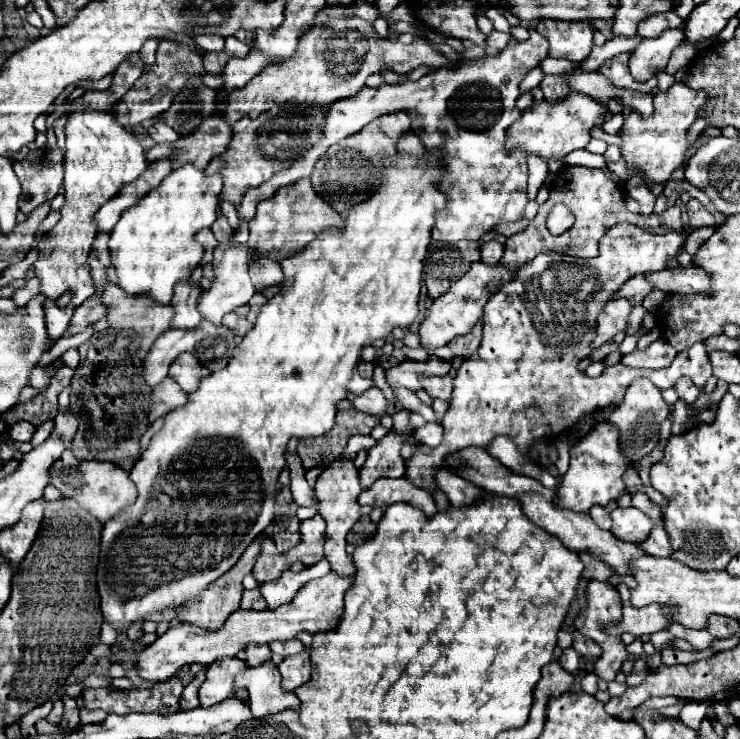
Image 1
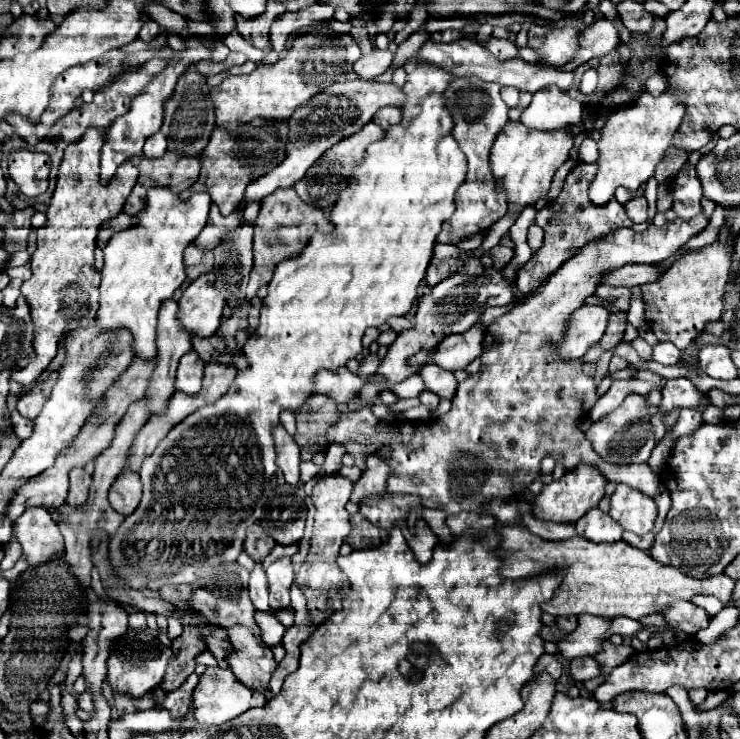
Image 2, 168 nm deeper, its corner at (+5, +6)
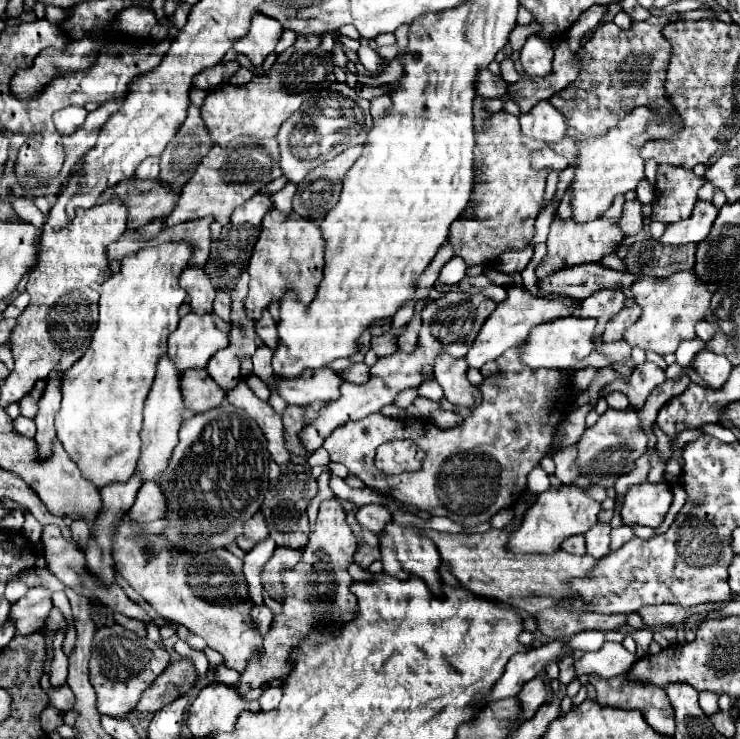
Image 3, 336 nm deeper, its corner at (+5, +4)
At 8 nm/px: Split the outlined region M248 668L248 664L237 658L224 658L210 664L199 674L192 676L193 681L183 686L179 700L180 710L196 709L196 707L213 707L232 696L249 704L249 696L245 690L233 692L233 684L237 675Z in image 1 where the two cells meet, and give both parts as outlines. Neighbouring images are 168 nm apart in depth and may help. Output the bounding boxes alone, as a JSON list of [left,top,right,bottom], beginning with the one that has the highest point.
[[199,658,249,707],[179,672,205,710]]

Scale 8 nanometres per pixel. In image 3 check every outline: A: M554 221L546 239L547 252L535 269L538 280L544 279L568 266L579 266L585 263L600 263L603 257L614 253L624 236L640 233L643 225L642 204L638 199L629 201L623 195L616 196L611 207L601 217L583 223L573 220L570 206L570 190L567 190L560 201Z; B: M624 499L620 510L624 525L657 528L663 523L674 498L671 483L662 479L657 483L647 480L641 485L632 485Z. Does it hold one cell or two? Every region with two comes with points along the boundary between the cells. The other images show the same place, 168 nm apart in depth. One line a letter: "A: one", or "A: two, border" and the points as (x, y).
A: two, border (626, 201), (622, 205), (621, 214), (617, 222), (623, 236)
B: one

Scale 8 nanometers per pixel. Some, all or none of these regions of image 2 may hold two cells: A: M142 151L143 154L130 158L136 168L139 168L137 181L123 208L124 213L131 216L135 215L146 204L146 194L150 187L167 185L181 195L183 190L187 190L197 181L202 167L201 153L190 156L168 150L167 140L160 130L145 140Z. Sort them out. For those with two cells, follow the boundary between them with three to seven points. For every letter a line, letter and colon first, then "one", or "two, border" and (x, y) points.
A: two, border (167, 150), (153, 157), (147, 153), (143, 154)

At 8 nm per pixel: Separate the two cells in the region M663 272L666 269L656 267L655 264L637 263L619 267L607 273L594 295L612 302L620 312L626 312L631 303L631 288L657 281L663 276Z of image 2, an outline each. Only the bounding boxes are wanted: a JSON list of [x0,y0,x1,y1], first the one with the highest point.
[[602,264,666,288],[594,283,631,312]]

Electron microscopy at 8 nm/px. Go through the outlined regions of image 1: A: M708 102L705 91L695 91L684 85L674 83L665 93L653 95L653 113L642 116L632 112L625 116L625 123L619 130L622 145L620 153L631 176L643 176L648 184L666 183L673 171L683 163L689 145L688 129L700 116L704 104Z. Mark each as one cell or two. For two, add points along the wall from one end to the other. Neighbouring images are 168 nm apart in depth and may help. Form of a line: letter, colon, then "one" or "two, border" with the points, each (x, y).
A: one

